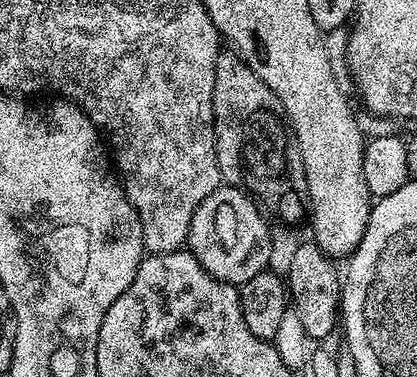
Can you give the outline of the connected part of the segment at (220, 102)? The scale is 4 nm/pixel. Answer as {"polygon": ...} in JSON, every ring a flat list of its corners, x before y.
{"polygon":[[221,49,214,64,214,124,216,125,216,159,221,179,229,186,235,186,253,199,260,210,269,219,277,218,280,222,292,226,295,222,305,221,308,214,308,181,306,168,302,164,302,152,298,140,288,125,282,104,254,72,240,59,235,50]]}

